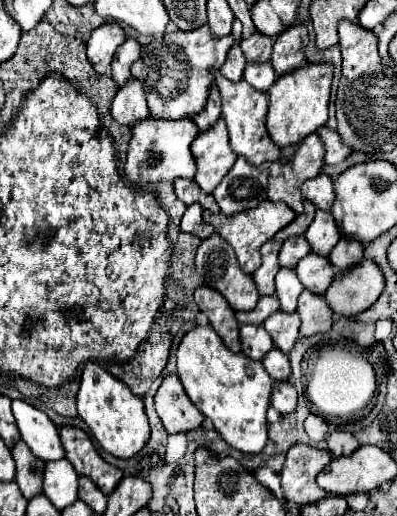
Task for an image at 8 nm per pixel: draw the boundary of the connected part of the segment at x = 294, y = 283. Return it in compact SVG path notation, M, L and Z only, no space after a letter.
M281 269L275 277L275 287L277 287L277 299L281 303L281 311L293 313L297 307L297 297L303 291L303 285L299 277L295 275L293 269Z

